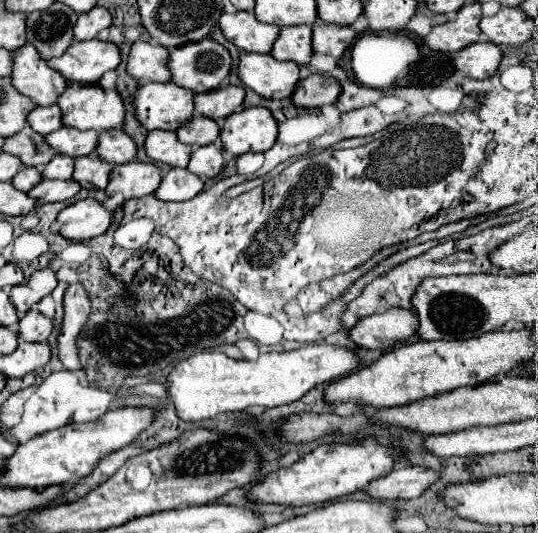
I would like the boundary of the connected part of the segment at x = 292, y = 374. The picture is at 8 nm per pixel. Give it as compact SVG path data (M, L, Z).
M309 344L291 352L269 352L257 360L233 360L221 352L201 352L181 360L165 380L177 416L187 422L213 418L245 408L273 408L299 400L319 384L339 380L357 370L361 358L353 348L335 344Z

